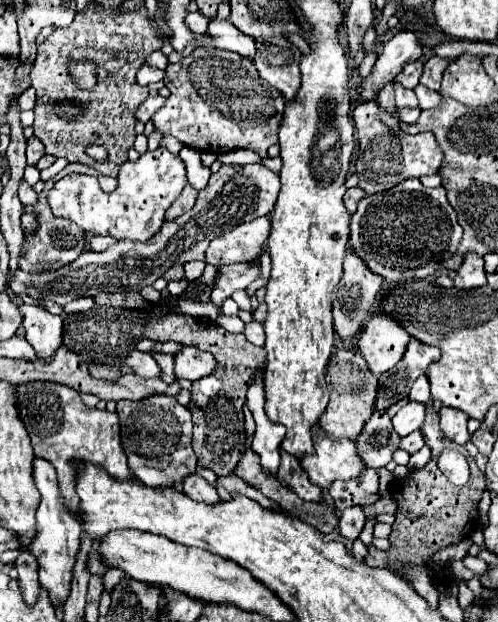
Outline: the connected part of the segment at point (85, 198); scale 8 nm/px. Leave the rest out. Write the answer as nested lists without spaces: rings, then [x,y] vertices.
[[[159,146],[153,152],[145,152],[137,162],[123,162],[117,182],[117,190],[107,194],[99,188],[99,182],[93,176],[69,174],[61,182],[55,182],[47,194],[47,202],[55,216],[69,218],[75,224],[81,224],[87,232],[93,230],[95,234],[113,236],[117,240],[149,240],[149,236],[155,236],[165,222],[165,210],[181,194],[181,188],[185,188],[187,172],[179,156]]]

